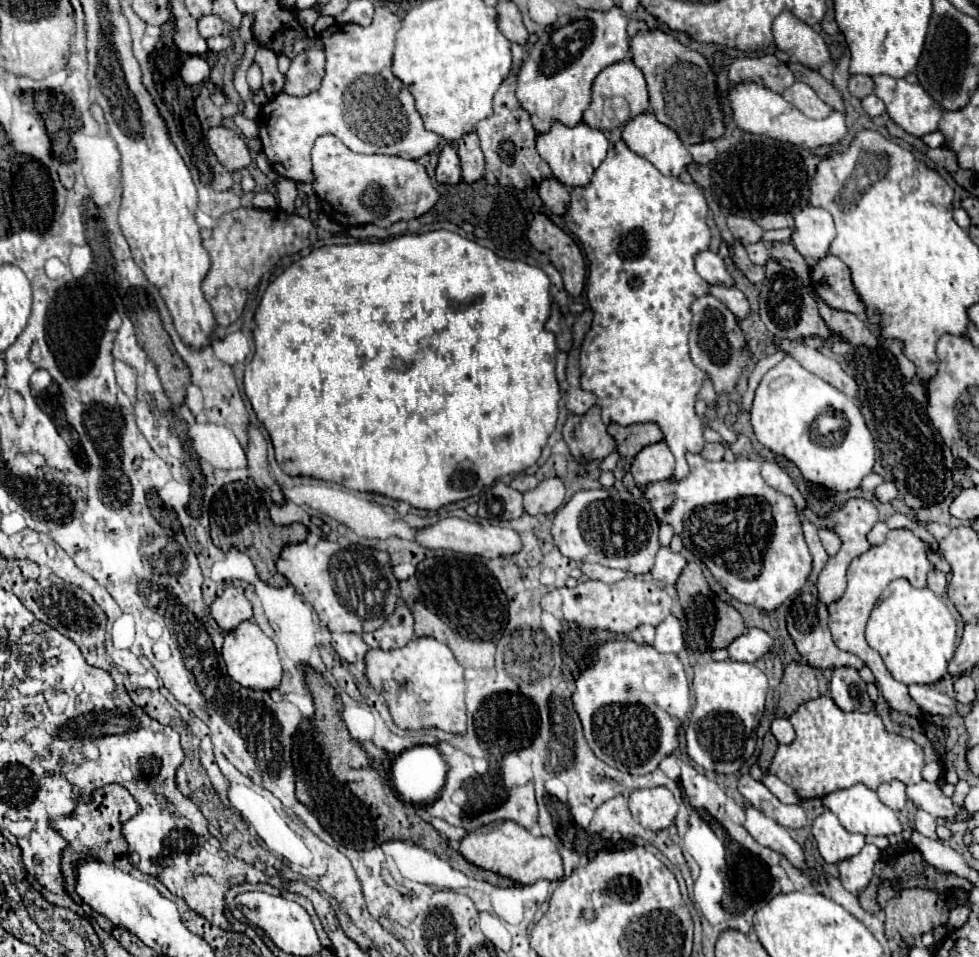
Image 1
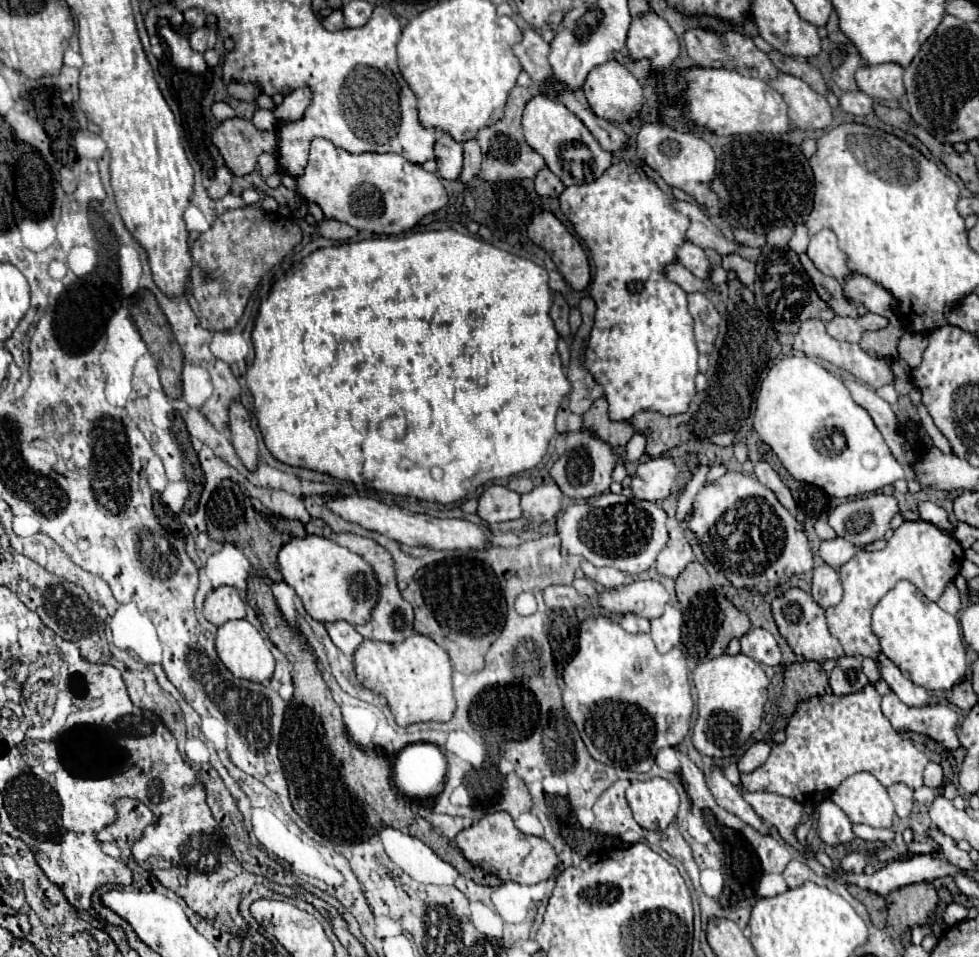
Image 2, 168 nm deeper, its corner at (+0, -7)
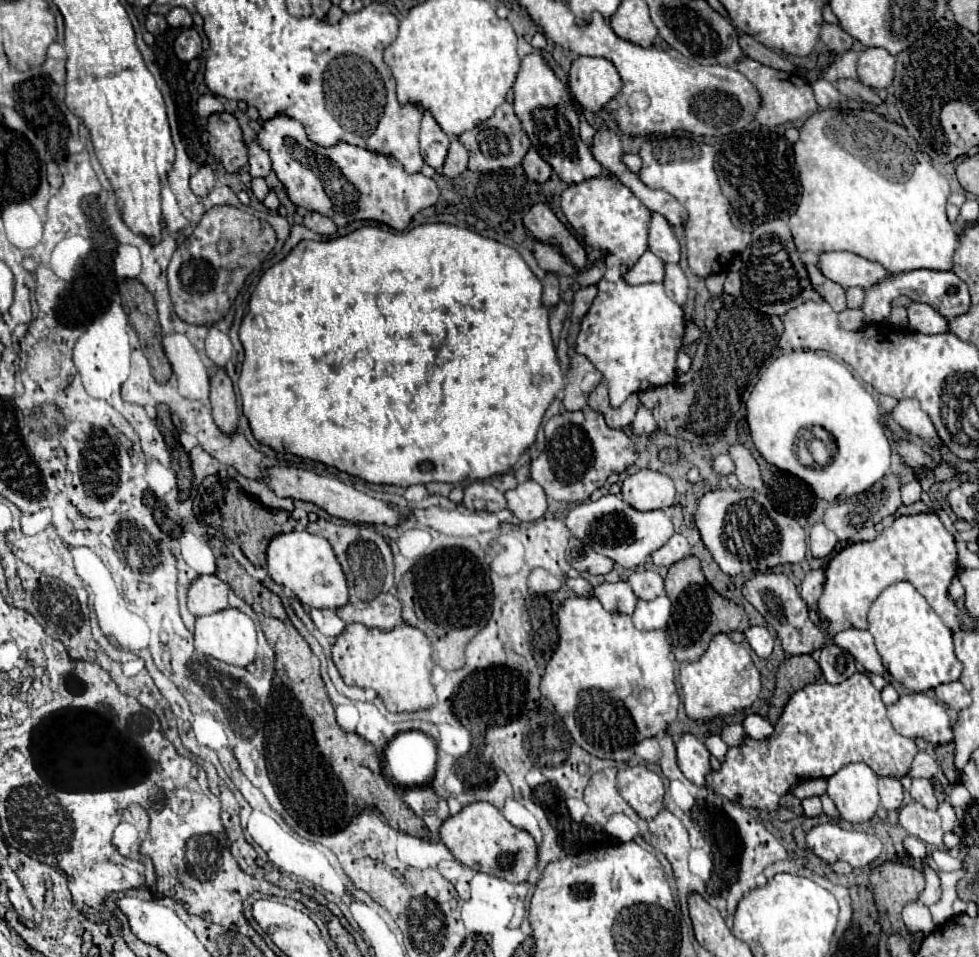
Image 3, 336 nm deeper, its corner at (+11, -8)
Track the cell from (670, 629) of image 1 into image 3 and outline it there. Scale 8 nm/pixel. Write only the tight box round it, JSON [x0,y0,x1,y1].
[633,596,671,630]

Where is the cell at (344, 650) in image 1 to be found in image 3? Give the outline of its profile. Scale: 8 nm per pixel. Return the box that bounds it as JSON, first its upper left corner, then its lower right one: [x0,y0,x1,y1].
[309,610,345,638]

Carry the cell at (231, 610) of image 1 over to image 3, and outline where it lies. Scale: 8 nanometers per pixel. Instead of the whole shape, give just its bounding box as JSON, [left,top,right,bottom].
[187,576,229,618]

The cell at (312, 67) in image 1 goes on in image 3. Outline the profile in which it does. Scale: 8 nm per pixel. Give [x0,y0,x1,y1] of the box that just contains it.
[257,114,439,230]

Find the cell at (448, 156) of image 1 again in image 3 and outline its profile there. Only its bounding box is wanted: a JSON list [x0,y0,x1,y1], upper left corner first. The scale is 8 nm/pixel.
[419,112,449,170]

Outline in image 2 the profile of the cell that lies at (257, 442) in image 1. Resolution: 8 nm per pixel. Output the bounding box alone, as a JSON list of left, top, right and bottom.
[228,401,258,471]

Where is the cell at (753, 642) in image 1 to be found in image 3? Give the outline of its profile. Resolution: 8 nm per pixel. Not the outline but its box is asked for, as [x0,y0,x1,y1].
[745,626,773,658]

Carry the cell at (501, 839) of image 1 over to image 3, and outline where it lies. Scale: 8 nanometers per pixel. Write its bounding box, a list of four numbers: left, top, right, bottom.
[441,802,537,882]

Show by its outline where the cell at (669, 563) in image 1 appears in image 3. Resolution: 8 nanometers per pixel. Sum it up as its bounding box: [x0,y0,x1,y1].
[651,534,689,568]

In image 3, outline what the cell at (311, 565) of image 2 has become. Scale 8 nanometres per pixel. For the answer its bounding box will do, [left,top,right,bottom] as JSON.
[267,530,349,610]

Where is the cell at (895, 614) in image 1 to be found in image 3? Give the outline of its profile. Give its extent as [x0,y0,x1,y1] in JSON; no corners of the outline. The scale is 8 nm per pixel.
[867,582,963,692]

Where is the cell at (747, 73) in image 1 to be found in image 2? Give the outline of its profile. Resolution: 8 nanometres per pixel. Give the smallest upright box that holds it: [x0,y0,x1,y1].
[684,29,778,81]

